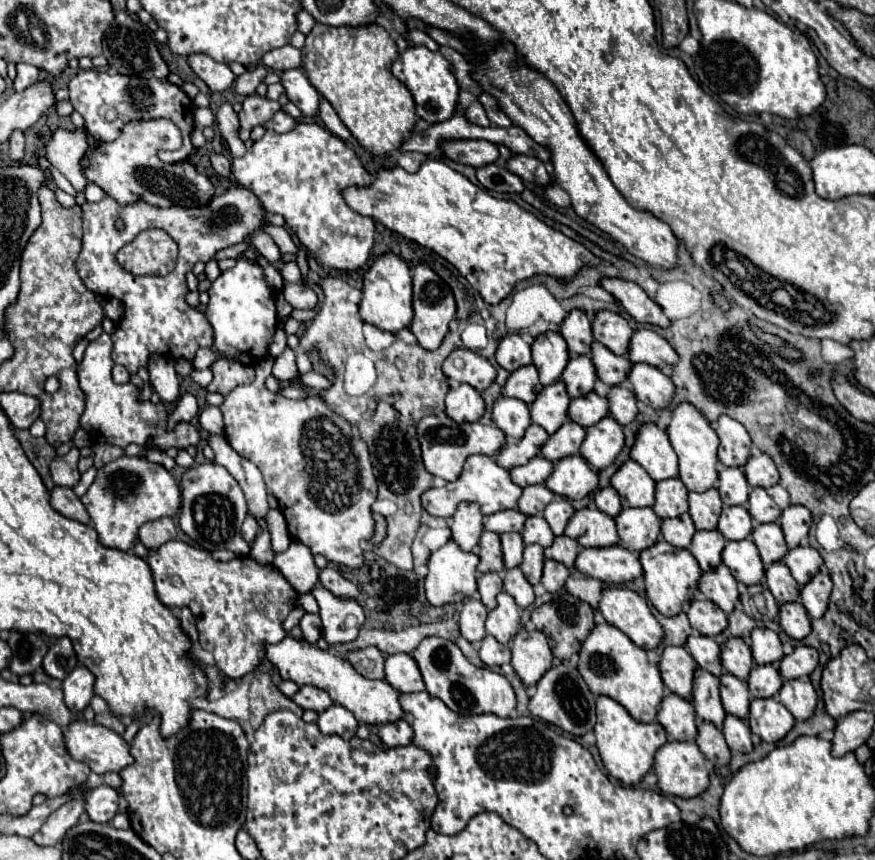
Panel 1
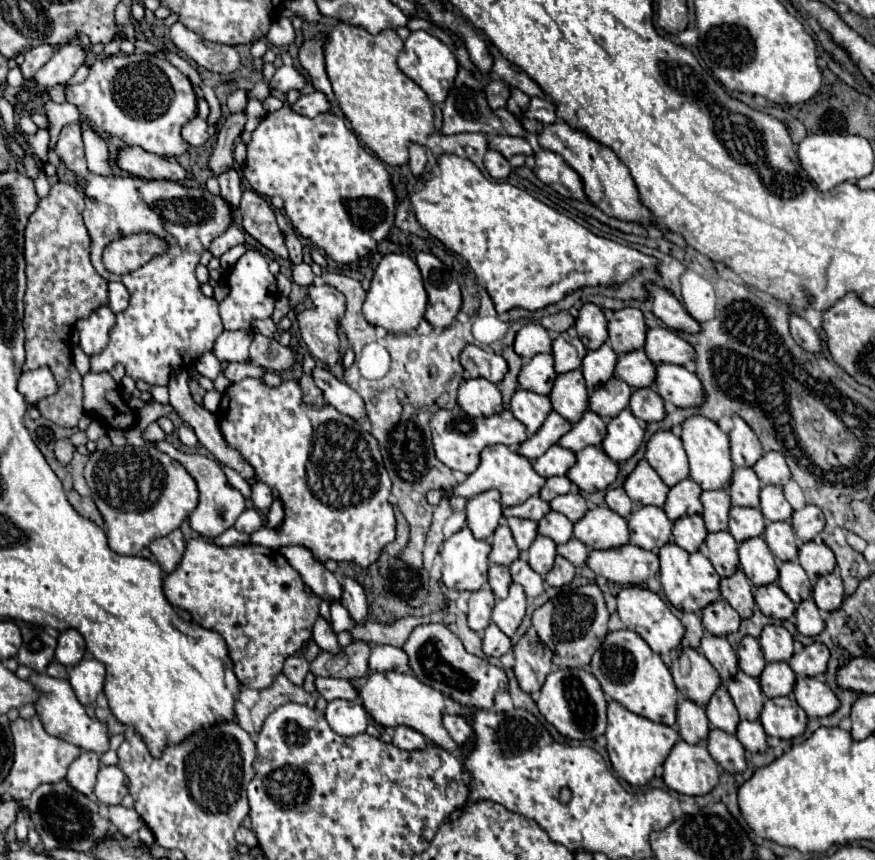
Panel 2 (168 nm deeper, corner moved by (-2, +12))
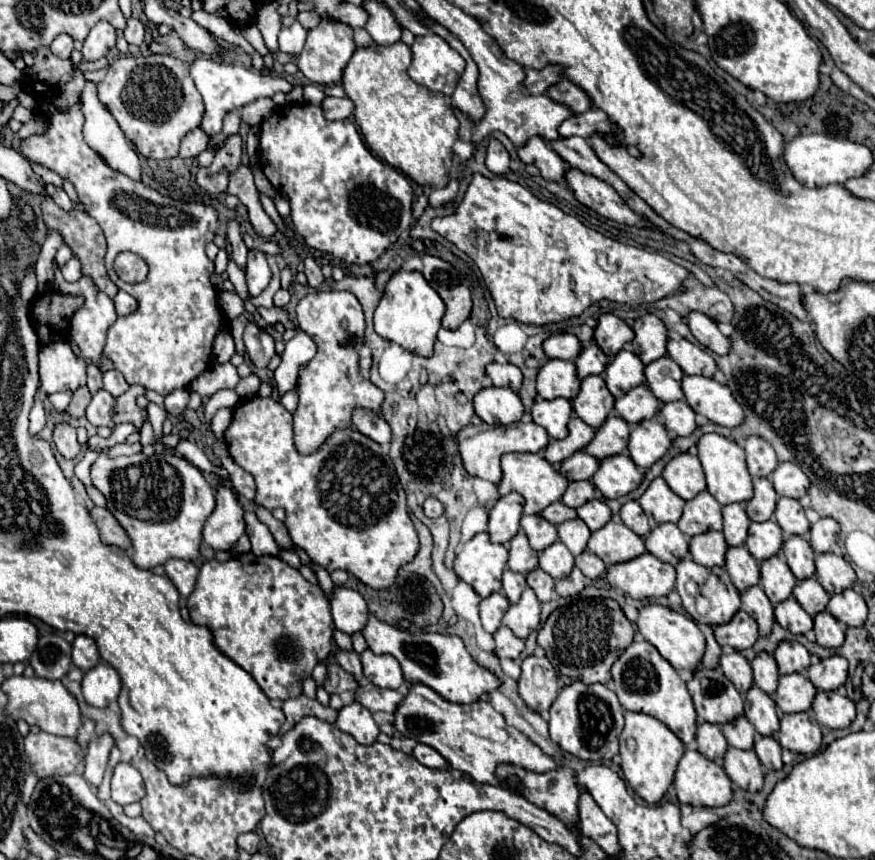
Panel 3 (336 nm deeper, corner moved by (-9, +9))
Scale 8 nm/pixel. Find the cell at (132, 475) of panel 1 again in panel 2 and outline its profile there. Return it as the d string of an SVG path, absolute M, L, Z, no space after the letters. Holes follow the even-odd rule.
M110 446L104 452L90 454L90 460L84 468L84 478L92 492L92 500L98 506L106 522L108 544L114 552L122 556L138 556L142 548L148 548L152 540L164 538L192 514L198 506L198 486L196 480L186 472L186 468L166 456L156 448L132 448L132 446Z

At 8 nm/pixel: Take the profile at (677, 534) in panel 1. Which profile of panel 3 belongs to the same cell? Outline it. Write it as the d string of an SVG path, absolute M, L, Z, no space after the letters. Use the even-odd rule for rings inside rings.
M705 531L699 535L693 535L689 541L689 553L695 559L695 563L705 567L723 565L727 543L723 539L721 531Z

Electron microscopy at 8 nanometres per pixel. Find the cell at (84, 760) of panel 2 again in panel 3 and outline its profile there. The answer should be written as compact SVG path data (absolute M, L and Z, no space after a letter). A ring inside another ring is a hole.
M101 735L89 743L87 753L85 753L85 771L83 771L83 777L89 785L93 785L93 787L101 785L103 773L107 767L107 759L109 759L109 751L113 745L115 745L115 741L109 735Z

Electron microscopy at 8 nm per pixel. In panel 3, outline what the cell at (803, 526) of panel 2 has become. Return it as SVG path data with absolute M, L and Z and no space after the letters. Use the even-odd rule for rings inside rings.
M821 517L817 523L809 529L809 543L815 553L825 553L839 537L839 523L831 517Z

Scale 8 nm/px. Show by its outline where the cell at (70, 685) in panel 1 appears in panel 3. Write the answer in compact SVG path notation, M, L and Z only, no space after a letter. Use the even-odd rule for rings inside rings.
M101 661L83 675L81 687L83 697L91 707L107 707L109 703L117 701L117 695L121 691L121 679L109 663Z

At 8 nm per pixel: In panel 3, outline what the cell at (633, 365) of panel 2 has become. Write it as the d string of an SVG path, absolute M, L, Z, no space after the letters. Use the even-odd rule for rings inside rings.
M661 357L661 359L655 359L649 365L645 365L647 387L663 403L683 399L683 391L679 387L681 377L683 377L681 367L675 361L671 361L669 357Z

